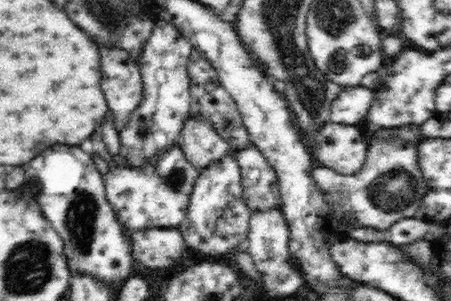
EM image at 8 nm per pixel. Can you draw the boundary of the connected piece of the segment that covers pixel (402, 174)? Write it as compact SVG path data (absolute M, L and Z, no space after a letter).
M373 137L362 167L347 177L332 168L315 168L313 175L316 182L323 187L327 201L332 205L333 227L341 217L353 217L359 223L359 228L382 231L402 218L413 218L420 214L419 204L427 192L427 182L418 167L419 141L402 142L400 138L382 140Z

